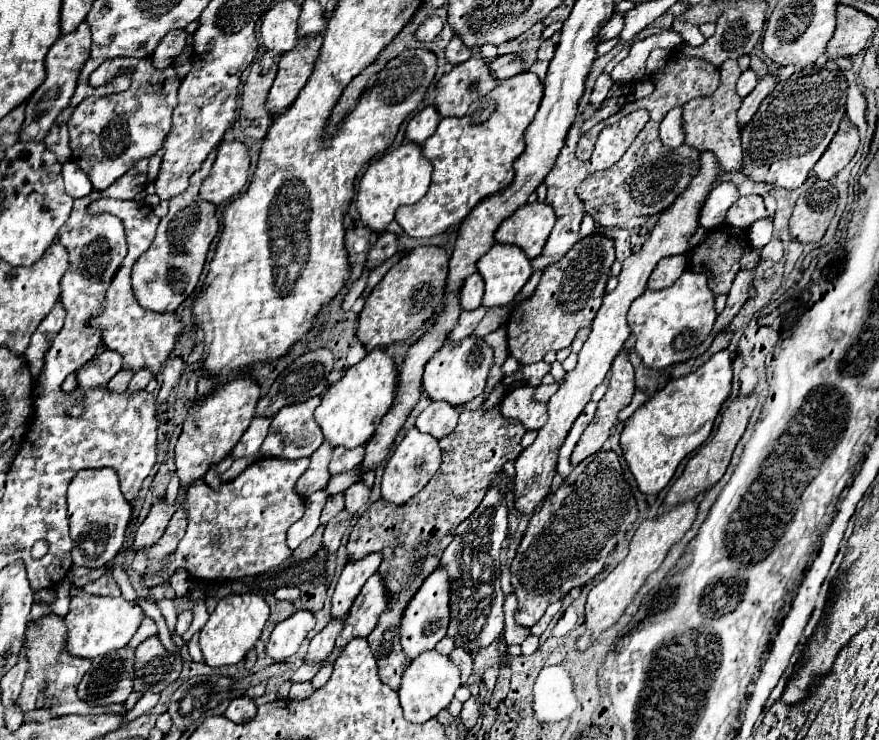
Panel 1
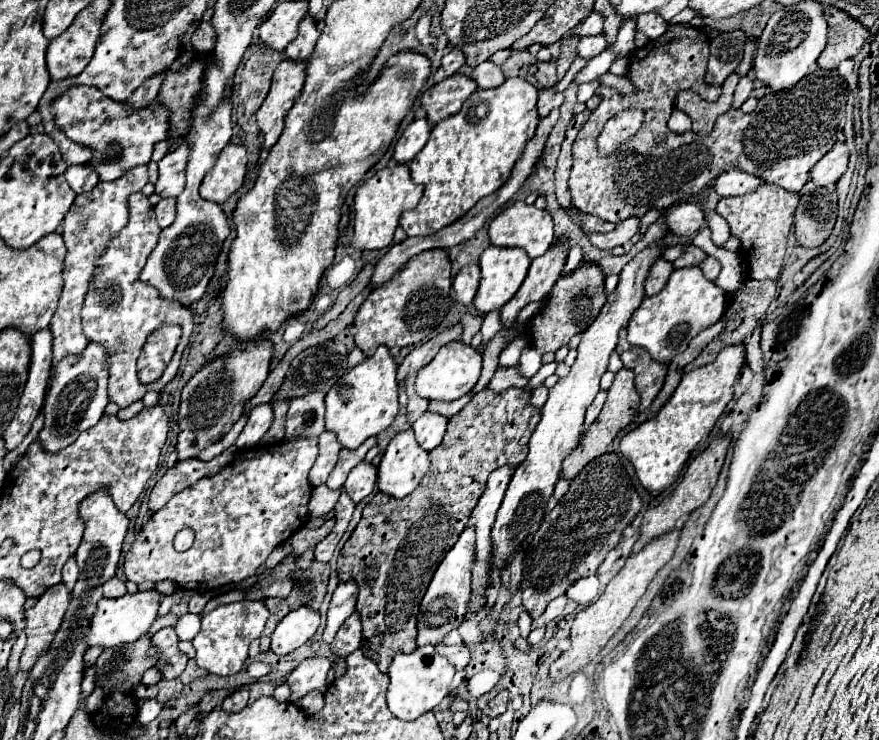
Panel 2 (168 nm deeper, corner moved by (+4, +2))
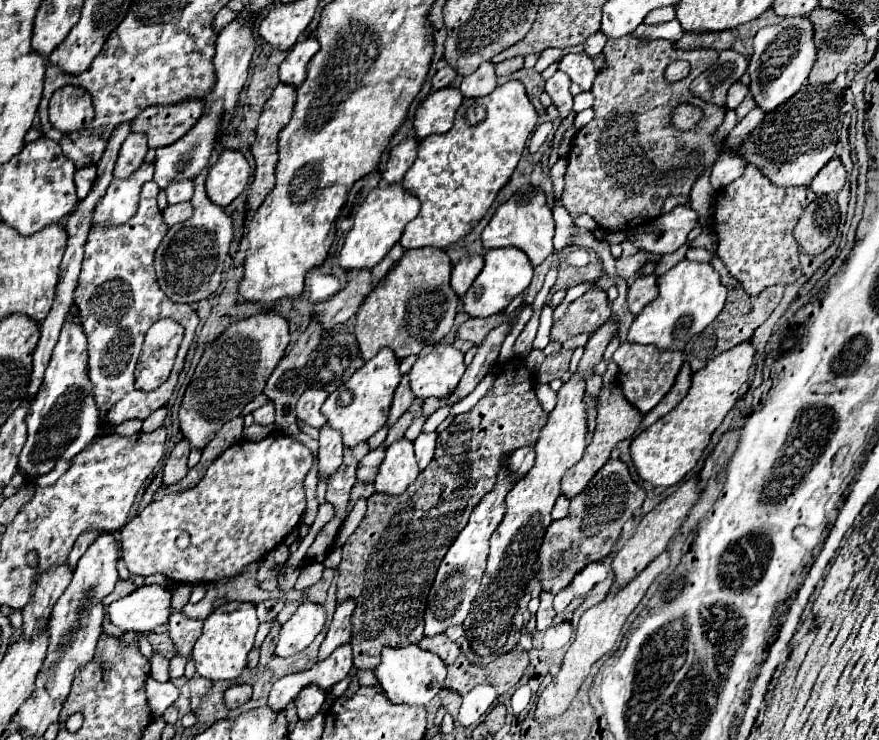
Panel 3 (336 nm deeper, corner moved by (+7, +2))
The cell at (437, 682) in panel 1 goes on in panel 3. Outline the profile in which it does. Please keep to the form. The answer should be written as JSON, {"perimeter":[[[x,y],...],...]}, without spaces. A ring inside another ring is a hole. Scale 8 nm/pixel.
{"perimeter":[[[418,646],[384,648],[380,664],[374,668],[374,676],[392,704],[426,706],[444,688],[446,664],[440,660],[440,656],[432,652],[424,652]]]}

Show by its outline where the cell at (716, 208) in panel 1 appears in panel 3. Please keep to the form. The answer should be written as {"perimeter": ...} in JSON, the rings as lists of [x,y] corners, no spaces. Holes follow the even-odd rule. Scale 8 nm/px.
{"perimeter":[[[678,206],[672,212],[652,220],[644,230],[626,232],[626,240],[632,242],[642,252],[658,256],[672,254],[686,242],[696,222],[698,214],[690,206]]]}

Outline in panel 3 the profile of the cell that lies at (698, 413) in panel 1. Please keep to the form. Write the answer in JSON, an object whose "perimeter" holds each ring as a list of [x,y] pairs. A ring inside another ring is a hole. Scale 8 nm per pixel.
{"perimeter":[[[748,342],[738,344],[728,352],[720,354],[706,368],[692,376],[692,388],[682,404],[678,404],[672,412],[668,412],[664,418],[660,418],[648,430],[634,438],[630,452],[640,478],[654,486],[670,488],[678,484],[698,464],[704,448],[710,442],[712,432],[722,424],[726,414],[742,396],[742,388],[748,382],[748,372],[752,368],[754,354],[756,350]]]}

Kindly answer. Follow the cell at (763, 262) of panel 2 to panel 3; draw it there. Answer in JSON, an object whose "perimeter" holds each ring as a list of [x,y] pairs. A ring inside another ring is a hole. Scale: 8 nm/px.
{"perimeter":[[[754,164],[714,196],[712,230],[718,236],[718,256],[748,296],[758,296],[774,284],[792,284],[800,278],[800,248],[792,236],[804,208],[816,198],[808,186],[778,188]]]}

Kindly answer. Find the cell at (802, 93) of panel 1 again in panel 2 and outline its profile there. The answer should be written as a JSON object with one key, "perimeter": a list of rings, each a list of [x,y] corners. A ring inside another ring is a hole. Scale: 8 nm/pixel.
{"perimeter":[[[657,12],[637,16],[637,30],[655,42],[647,42],[647,46],[635,50],[629,58],[627,78],[639,90],[635,96],[621,96],[607,86],[597,88],[601,104],[593,110],[573,146],[573,168],[569,176],[573,206],[613,224],[631,216],[643,218],[651,208],[663,210],[687,200],[731,168],[739,168],[789,192],[801,190],[809,170],[833,148],[845,124],[847,88],[837,70],[817,68],[795,86],[765,94],[751,114],[729,110],[719,116],[713,132],[701,138],[689,132],[691,118],[687,114],[679,110],[672,112],[672,102],[681,90],[693,90],[709,102],[717,98],[719,86],[705,82],[709,38],[703,30],[687,24],[669,28],[665,24]],[[627,108],[641,108],[645,112],[641,130],[609,158],[597,156],[595,138],[597,130],[601,130],[599,126]]]}

